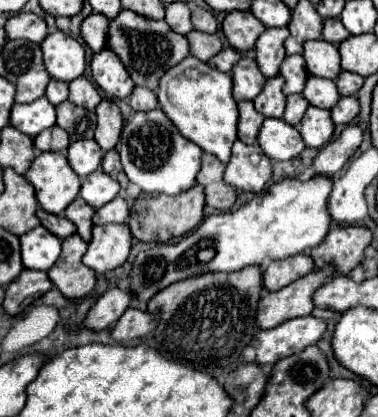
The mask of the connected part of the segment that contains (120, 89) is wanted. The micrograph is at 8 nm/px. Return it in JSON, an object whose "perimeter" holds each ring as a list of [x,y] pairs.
{"perimeter":[[[104,48],[98,54],[94,54],[90,68],[92,68],[94,82],[108,98],[124,100],[132,94],[134,82],[128,76],[126,68],[122,66],[120,58],[110,48]]]}

